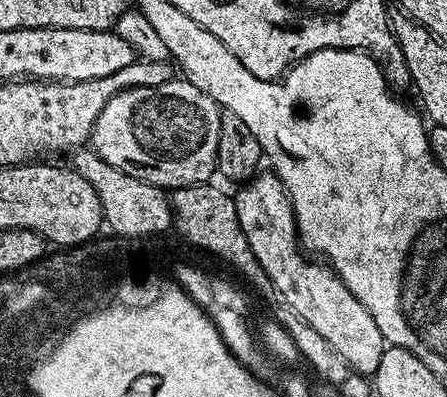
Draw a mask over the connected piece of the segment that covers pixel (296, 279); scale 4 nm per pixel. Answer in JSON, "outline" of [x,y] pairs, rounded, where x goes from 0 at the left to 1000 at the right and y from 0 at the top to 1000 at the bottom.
{"outline":[[[584,433],[532,479],[539,481],[528,481],[526,506],[535,564],[548,587],[548,617],[570,635],[570,655],[579,655],[588,685],[597,685],[604,723],[629,738],[626,758],[655,778],[671,809],[705,826],[705,836],[714,836],[714,846],[723,846],[723,856],[732,856],[732,866],[740,866],[740,877],[767,897],[787,940],[841,945],[866,869],[857,836],[848,836],[848,816],[830,806],[830,786],[812,776],[808,758],[781,733],[776,715],[767,715],[743,670],[694,655],[678,637],[664,594],[655,516],[638,466],[620,451],[617,438]]]}

